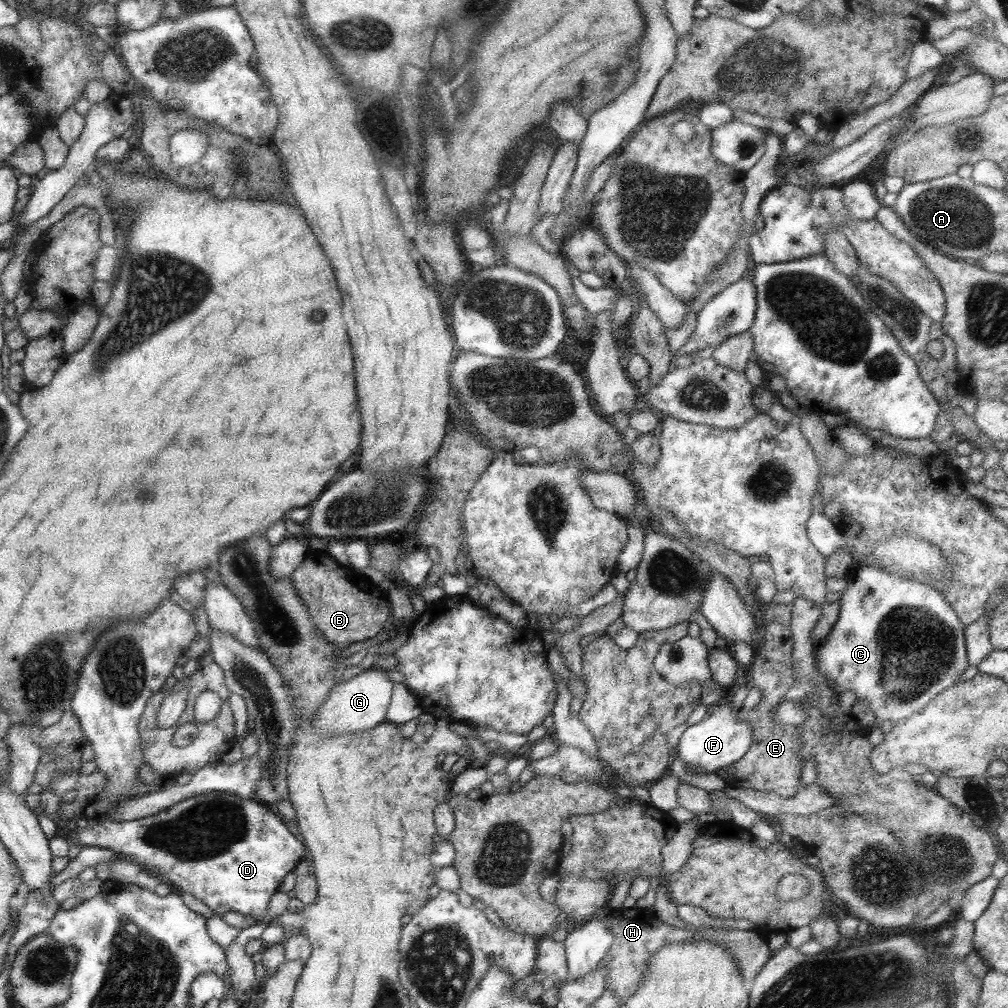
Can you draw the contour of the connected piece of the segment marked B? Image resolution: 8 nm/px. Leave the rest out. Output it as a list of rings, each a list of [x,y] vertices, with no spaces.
[[[309,546],[306,548],[305,556],[301,560],[301,564],[291,572],[289,581],[297,593],[300,601],[309,615],[309,621],[313,623],[313,629],[320,632],[320,635],[328,640],[330,644],[342,648],[349,646],[351,643],[371,638],[381,630],[387,616],[390,614],[388,596],[386,592],[380,591],[375,584],[368,579],[357,576],[347,567],[337,564],[327,552],[319,552],[311,550]]]

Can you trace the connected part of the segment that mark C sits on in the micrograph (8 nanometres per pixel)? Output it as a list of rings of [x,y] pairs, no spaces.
[[[873,565],[863,566],[863,568],[855,569],[848,578],[847,588],[841,592],[841,597],[837,600],[839,603],[839,616],[837,622],[833,624],[833,628],[829,630],[827,636],[815,644],[814,665],[818,672],[833,683],[833,691],[838,696],[843,691],[853,692],[855,699],[859,699],[866,704],[869,712],[873,714],[876,723],[887,720],[891,724],[909,718],[914,712],[921,710],[929,701],[931,701],[941,690],[958,683],[959,676],[968,666],[966,659],[966,646],[964,641],[964,626],[955,612],[950,608],[950,604],[931,586],[920,584],[909,579],[901,579],[901,577],[891,576],[885,573],[883,569]]]

